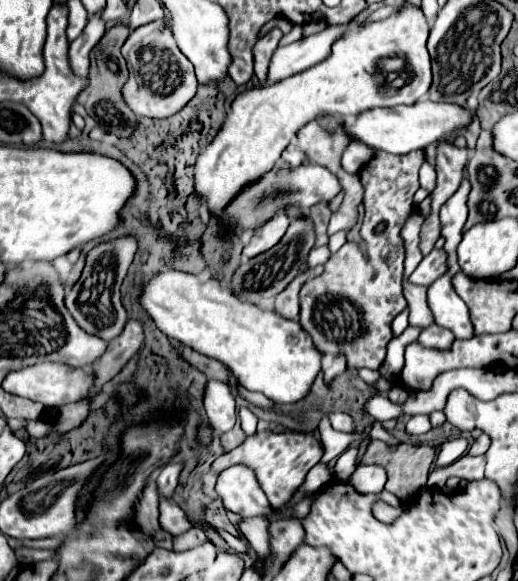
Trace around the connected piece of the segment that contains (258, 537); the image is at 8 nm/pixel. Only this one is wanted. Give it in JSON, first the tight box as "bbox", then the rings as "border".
{"bbox":[240,516,270,560],"border":[[[264,516],[256,518],[246,518],[240,524],[240,532],[246,536],[248,544],[252,550],[256,550],[256,556],[260,560],[266,560],[270,556],[270,536],[268,536],[268,526],[270,522]]]}

